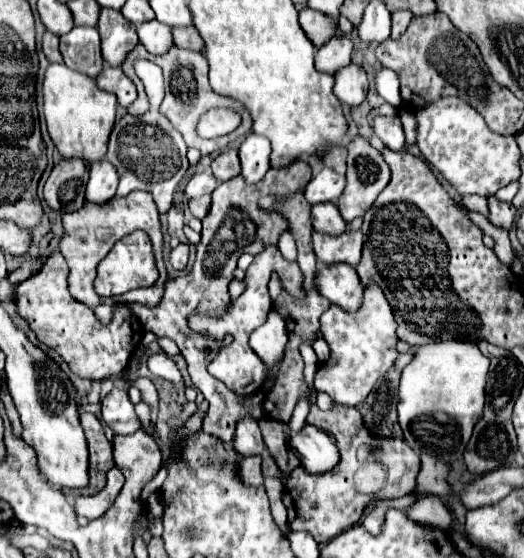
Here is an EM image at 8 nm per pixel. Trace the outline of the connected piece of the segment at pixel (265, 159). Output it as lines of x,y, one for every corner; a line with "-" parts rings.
248,134
240,144
242,176
248,184
256,184
270,168
270,140
258,134

